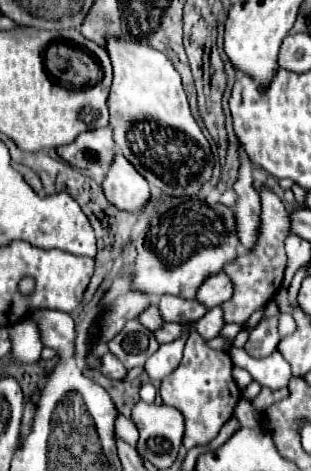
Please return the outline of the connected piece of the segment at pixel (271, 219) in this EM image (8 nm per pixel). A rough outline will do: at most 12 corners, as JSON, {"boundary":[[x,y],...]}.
{"boundary":[[260,190],[262,226],[252,252],[224,272],[234,296],[224,320],[244,324],[282,286],[290,216]]}

